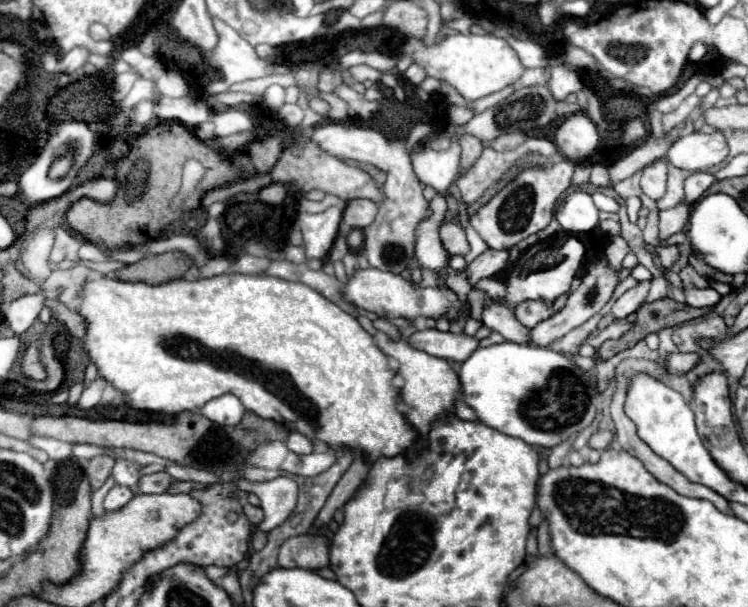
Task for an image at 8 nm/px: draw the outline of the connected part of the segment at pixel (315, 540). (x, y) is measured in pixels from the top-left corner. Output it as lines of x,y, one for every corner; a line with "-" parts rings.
303,533
287,539
279,549
279,567
325,569
329,565
329,541
325,535

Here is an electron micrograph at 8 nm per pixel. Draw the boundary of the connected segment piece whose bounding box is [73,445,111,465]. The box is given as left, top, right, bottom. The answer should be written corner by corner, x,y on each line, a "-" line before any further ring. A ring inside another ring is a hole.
73,445
73,455
79,459
81,465
87,465
87,461
95,455
111,455
109,451
95,447
95,445

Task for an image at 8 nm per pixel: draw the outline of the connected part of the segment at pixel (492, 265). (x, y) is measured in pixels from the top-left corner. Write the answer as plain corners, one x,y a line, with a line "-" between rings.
487,249
485,253
481,253
469,267
467,267
467,277
469,283
475,285
481,277
495,277
497,273
501,273
507,267
509,261
509,253
511,249

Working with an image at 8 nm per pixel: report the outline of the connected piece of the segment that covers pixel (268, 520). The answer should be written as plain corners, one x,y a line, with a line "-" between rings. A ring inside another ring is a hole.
277,477
277,479
271,479
271,481
263,481
263,483
251,483
251,481
243,479
243,481
237,481
237,485
243,491
251,491
251,493
259,495
261,507
265,511
269,511
269,513
265,513
267,517
263,519
263,523
257,527
261,531
275,529
295,509
297,483
291,477

